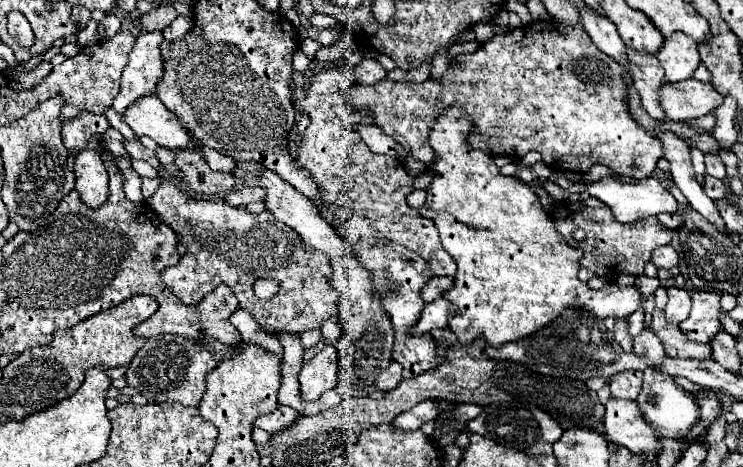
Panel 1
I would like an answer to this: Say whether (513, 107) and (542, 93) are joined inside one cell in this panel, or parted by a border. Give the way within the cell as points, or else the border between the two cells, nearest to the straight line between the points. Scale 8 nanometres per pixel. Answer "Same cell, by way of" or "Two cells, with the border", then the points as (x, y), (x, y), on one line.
Same cell, by way of (529, 99)

